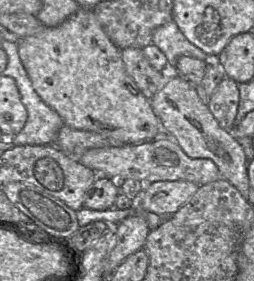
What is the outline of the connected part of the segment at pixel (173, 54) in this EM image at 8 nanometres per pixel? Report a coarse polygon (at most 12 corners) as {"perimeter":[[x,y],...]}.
{"perimeter":[[173,20],[154,30],[152,44],[171,71],[181,56],[212,62]]}

